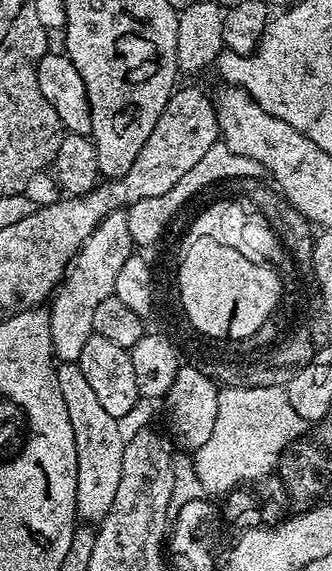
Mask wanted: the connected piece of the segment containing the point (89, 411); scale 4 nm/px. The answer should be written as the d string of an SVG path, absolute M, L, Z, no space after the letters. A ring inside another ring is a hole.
M79 363L56 364L58 390L62 390L62 402L66 402L66 414L74 429L74 446L78 454L78 478L76 479L76 515L81 521L99 522L110 510L114 494L118 494L118 481L122 478L122 454L126 437L119 433L118 419L111 416L98 402L86 374Z

